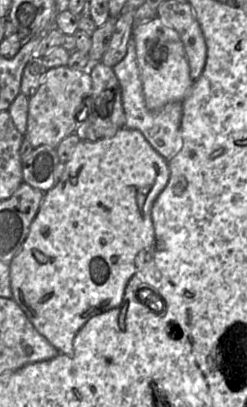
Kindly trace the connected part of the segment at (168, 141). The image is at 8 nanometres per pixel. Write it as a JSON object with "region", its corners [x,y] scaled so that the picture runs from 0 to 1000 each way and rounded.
{"region":[[[530,93],[518,106],[506,140],[457,165],[457,172],[482,197],[494,221],[494,248],[506,275],[506,312],[563,319],[607,356],[684,403],[684,396],[729,371],[737,361],[737,248],[680,253],[632,273],[611,273],[595,265],[555,152],[551,111],[538,93]]]}

